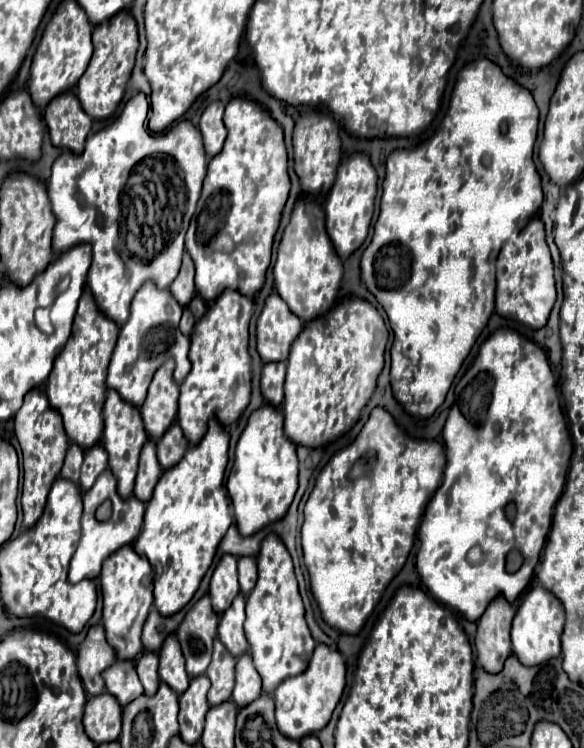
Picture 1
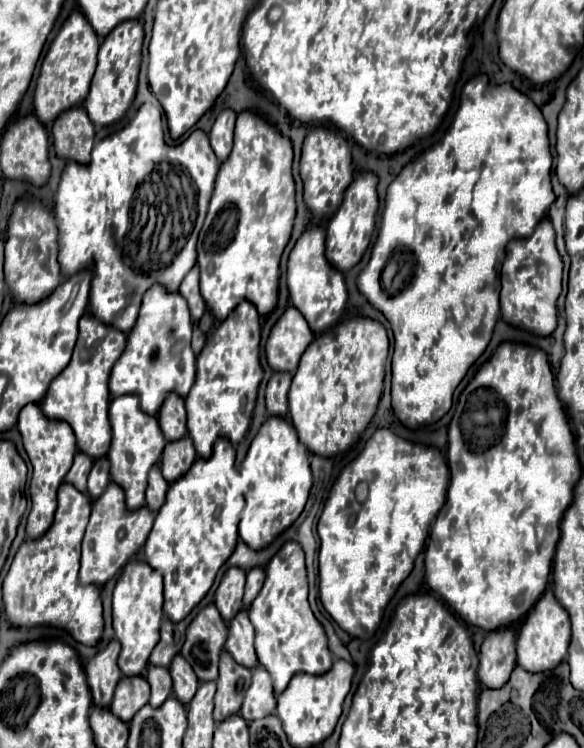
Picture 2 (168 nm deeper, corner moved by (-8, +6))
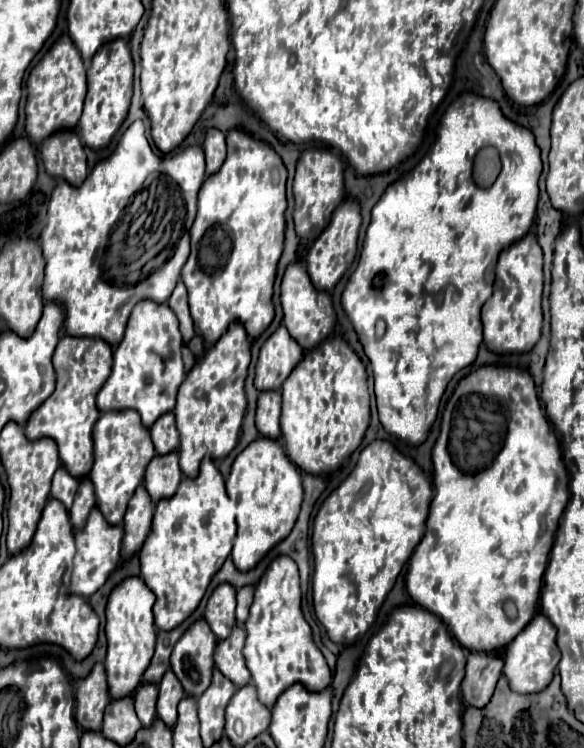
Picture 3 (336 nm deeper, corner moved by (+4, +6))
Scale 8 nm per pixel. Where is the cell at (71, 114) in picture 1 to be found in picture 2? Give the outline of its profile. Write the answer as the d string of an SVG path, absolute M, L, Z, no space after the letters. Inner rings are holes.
M82 106L64 110L52 124L54 148L60 158L68 158L80 164L90 162L94 146L94 124Z

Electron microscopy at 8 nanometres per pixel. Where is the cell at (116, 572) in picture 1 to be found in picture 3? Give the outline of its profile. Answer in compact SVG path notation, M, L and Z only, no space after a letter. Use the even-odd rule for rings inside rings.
M126 578L118 584L106 606L106 636L108 636L108 654L106 654L106 676L108 676L108 694L110 698L132 696L138 684L142 682L144 670L150 666L154 646L156 646L156 626L152 616L154 592L140 578Z

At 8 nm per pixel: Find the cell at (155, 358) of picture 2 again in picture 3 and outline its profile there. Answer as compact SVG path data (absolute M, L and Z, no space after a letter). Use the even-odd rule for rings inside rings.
M142 300L134 306L124 340L114 350L112 374L98 392L98 410L136 410L146 428L176 406L176 390L184 382L182 366L182 336L178 330L178 318L168 304L156 304Z

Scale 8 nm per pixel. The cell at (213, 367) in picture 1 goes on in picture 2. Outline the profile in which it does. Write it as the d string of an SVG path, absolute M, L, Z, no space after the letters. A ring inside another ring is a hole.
M242 300L226 320L218 322L206 338L206 346L198 354L196 380L186 396L188 412L188 436L200 458L208 458L214 440L226 436L232 444L238 444L248 430L256 392L262 380L260 366L260 314L256 306Z

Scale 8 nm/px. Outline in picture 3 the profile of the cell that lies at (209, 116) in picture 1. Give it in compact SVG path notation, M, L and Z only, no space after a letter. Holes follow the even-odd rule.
M216 128L208 130L206 140L204 140L204 154L206 154L206 174L212 176L224 164L224 158L226 158L226 134L216 130Z

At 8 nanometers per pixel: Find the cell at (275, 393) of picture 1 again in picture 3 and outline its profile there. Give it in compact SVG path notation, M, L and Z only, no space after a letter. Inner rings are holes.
M260 392L258 410L256 410L256 428L264 438L280 438L280 406L282 394L276 392Z

